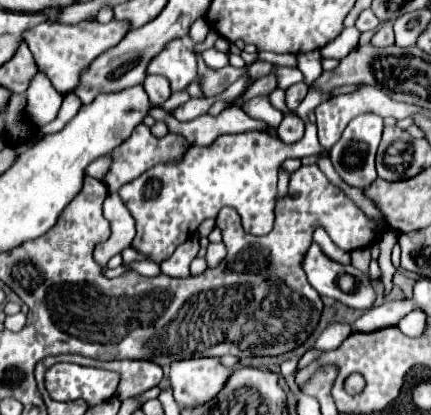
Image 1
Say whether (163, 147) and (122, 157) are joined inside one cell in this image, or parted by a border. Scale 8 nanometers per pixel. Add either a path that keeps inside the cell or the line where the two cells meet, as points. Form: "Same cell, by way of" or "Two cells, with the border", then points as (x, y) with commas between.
Same cell, by way of (132, 158)

